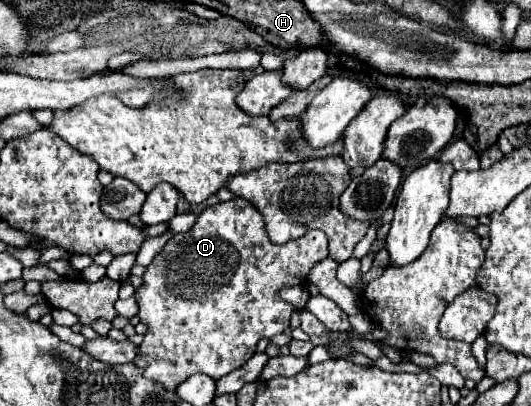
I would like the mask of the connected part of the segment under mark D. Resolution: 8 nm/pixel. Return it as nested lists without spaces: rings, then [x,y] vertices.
[[[237,197],[237,199],[231,199],[231,201],[225,201],[225,203],[215,203],[211,207],[207,207],[197,223],[193,225],[191,231],[185,231],[185,233],[177,233],[177,237],[173,241],[169,241],[163,251],[151,261],[149,267],[145,267],[145,273],[143,273],[143,283],[141,287],[135,289],[135,299],[137,299],[137,305],[139,305],[139,311],[137,311],[137,317],[141,323],[147,325],[147,333],[143,335],[143,343],[139,345],[139,355],[133,359],[133,363],[143,369],[143,375],[155,383],[159,383],[161,387],[167,387],[167,389],[175,389],[179,383],[183,383],[189,375],[193,373],[205,373],[209,375],[211,379],[221,379],[223,375],[239,369],[253,353],[255,353],[255,347],[257,343],[263,339],[263,337],[273,337],[277,333],[283,333],[287,327],[289,327],[289,317],[291,313],[295,311],[295,307],[287,301],[283,301],[279,297],[279,289],[283,285],[303,285],[305,283],[305,275],[307,271],[319,261],[319,259],[325,259],[327,257],[327,237],[323,231],[307,231],[303,237],[295,239],[295,241],[289,241],[285,245],[273,245],[261,225],[261,215],[259,211],[245,199]]]

